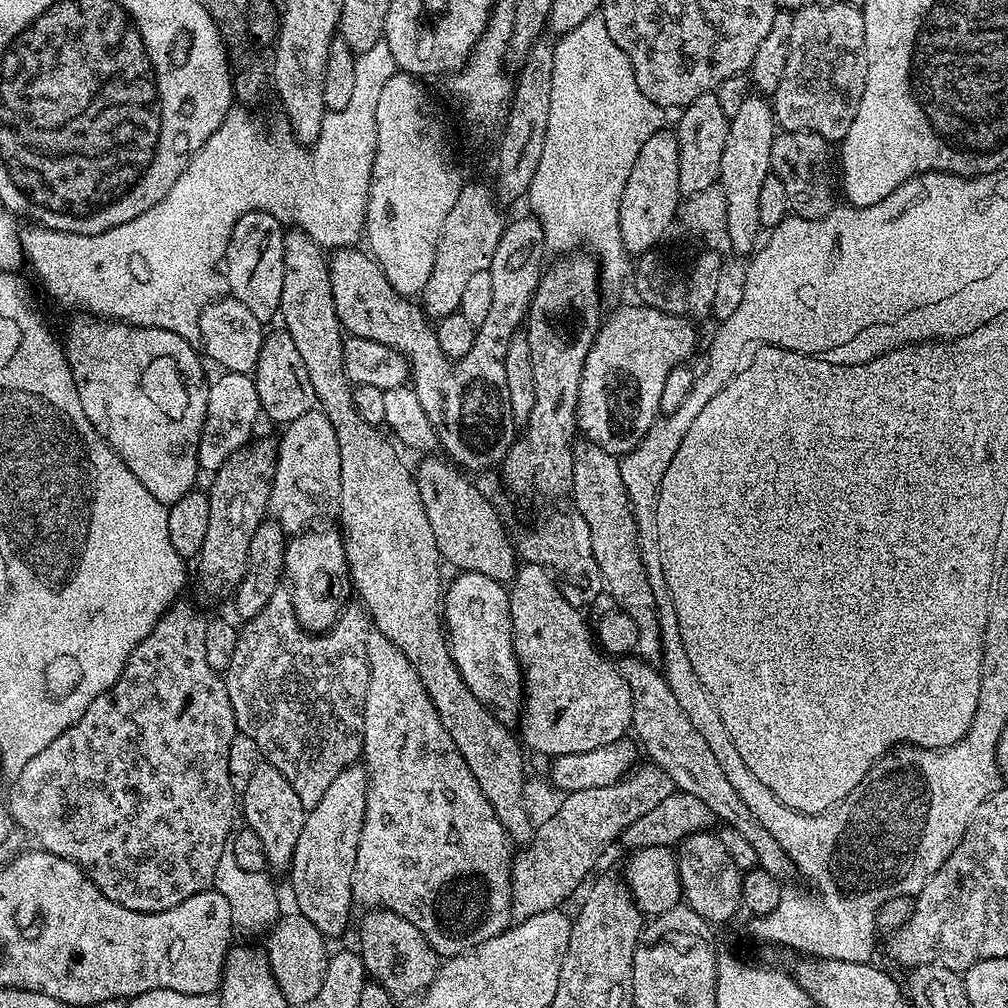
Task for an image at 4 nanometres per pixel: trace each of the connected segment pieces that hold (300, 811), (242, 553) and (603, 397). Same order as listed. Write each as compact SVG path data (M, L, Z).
M261 762L258 770L250 777L250 783L242 794L242 820L262 841L262 850L266 850L266 862L273 873L287 873L292 867L294 846L298 846L298 834L302 834L306 809L298 802L294 786L282 778L280 771L267 762Z
M253 439L243 450L236 452L216 472L211 473L212 485L206 488L210 502L210 527L206 530L206 542L202 542L202 550L198 557L200 563L200 584L212 596L220 596L223 592L231 593L242 582L246 572L246 553L250 550L250 538L254 538L254 530L268 516L268 499L270 486L276 469L277 441Z
M635 302L636 304L628 304L625 308L620 308L617 312L607 313L606 319L596 330L596 337L590 346L590 354L586 354L586 362L584 363L584 373L582 374L582 382L580 383L580 397L576 406L576 426L579 435L585 441L592 443L594 446L600 447L602 450L610 453L617 458L625 456L627 452L632 452L642 442L642 438L646 438L646 434L652 429L653 424L657 423L658 417L662 412L660 399L662 398L662 390L665 389L666 378L670 372L680 365L687 365L688 359L691 358L692 352L697 351L696 346L696 327L687 315L677 314L674 312L663 312L657 308L649 308L643 302Z

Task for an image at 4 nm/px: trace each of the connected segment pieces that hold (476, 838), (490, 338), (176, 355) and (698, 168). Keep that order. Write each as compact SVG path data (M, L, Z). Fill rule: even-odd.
M369 631L366 638L366 662L368 663L368 685L366 686L366 706L364 707L364 751L362 763L368 770L368 793L366 794L366 818L362 826L362 834L358 842L358 858L354 862L354 882L352 883L352 902L364 910L388 908L406 918L406 922L414 922L418 930L430 942L430 946L441 958L451 958L476 948L482 942L494 938L509 927L512 920L512 861L514 852L510 847L510 839L502 822L498 820L494 807L486 798L486 794L479 788L478 782L470 768L459 753L458 746L442 724L438 710L427 696L422 682L416 673L410 659L406 658L402 650L386 638L380 631Z
M525 214L521 220L516 220L513 224L511 221L505 227L498 242L498 250L494 250L490 269L494 278L494 299L490 302L490 314L486 314L486 322L478 325L470 354L457 360L449 360L446 354L442 354L436 329L423 307L415 299L400 296L398 290L390 286L382 266L367 251L359 252L360 250L353 246L333 251L328 261L330 290L334 290L334 306L338 310L341 329L348 336L382 342L408 359L410 386L418 394L418 402L422 402L422 410L426 410L426 416L430 418L436 431L439 447L444 447L443 455L451 463L468 474L483 474L495 469L503 461L504 455L512 449L512 442L518 435L518 425L510 406L510 386L506 386L506 346L510 346L510 338L514 338L514 334L521 331L525 323L528 307L532 304L532 296L540 284L542 269L546 264L540 221L531 214Z
M76 314L73 316L76 317L69 322L68 333L62 336L62 343L74 378L74 386L78 390L78 402L82 402L82 410L86 410L86 418L90 418L90 426L94 426L96 433L107 442L108 447L116 451L118 458L122 458L122 462L126 462L126 466L132 471L134 478L138 478L138 482L142 482L142 486L146 486L146 490L150 490L150 494L154 494L154 498L158 498L158 502L162 502L166 506L178 502L178 498L182 498L186 493L197 487L196 451L198 450L199 434L203 428L203 420L206 418L209 388L209 381L204 380L204 368L200 365L200 360L202 361L201 353L190 341L184 340L170 330L162 330L159 326L109 322L107 319L91 314Z
M715 94L698 97L694 102L687 104L679 116L680 121L677 122L676 128L674 127L674 135L678 142L678 182L681 197L687 198L698 194L698 190L706 190L706 186L718 183L722 150L726 150L729 119L722 112Z

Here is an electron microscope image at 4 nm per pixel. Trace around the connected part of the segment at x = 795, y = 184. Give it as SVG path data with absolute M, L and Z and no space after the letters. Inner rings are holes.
M781 131L774 138L770 158L772 159L771 175L777 176L782 182L782 186L786 186L786 198L791 215L801 216L803 220L817 220L825 216L831 208L837 207L838 156L829 140L813 132Z

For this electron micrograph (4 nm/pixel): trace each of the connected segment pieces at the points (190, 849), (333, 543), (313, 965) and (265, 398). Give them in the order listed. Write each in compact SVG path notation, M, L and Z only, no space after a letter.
M184 598L177 599L172 607L160 617L159 622L154 626L154 630L150 630L150 634L146 634L146 638L142 638L142 642L138 642L138 646L132 651L130 658L124 664L124 669L118 678L118 682L114 682L114 686L110 690L98 694L98 698L94 698L94 702L90 702L90 706L86 706L82 718L78 718L78 722L74 722L74 726L70 726L62 734L58 734L58 738L54 738L54 742L50 742L50 746L46 746L46 750L34 754L34 758L30 758L30 762L26 762L26 766L22 766L22 770L15 773L13 780L16 781L13 782L12 789L8 792L6 807L9 814L14 818L17 829L21 833L23 831L29 832L40 843L37 845L43 851L54 854L58 858L66 858L70 862L74 862L88 875L90 882L94 882L94 886L98 886L98 890L102 890L102 894L106 894L106 898L110 898L110 902L114 902L118 906L126 906L126 910L138 910L139 912L170 910L174 906L178 906L178 902L186 902L186 898L194 898L194 894L209 891L213 887L214 870L218 870L218 862L222 858L222 854L229 847L230 837L234 832L232 819L235 816L237 819L238 816L238 794L230 786L230 761L226 757L230 755L230 742L234 742L238 729L236 727L236 719L234 718L234 710L230 706L230 694L228 693L228 688L224 685L221 673L213 670L210 662L206 662L207 625L208 620L196 613L194 605L187 604Z
M335 527L332 528L324 528L321 532L305 530L293 535L284 546L284 571L287 579L292 579L290 591L294 614L309 634L327 632L349 603L350 581L344 538Z
M299 911L281 915L267 933L266 951L270 970L274 974L274 982L278 982L278 990L282 990L282 998L286 998L289 1006L303 1006L310 998L322 990L322 978L326 978L326 966L330 955L329 941L310 922L310 918L301 916Z
M277 328L265 335L252 377L258 390L261 413L274 422L287 424L317 405L314 386L310 383L310 374L303 363L302 354L286 329Z

